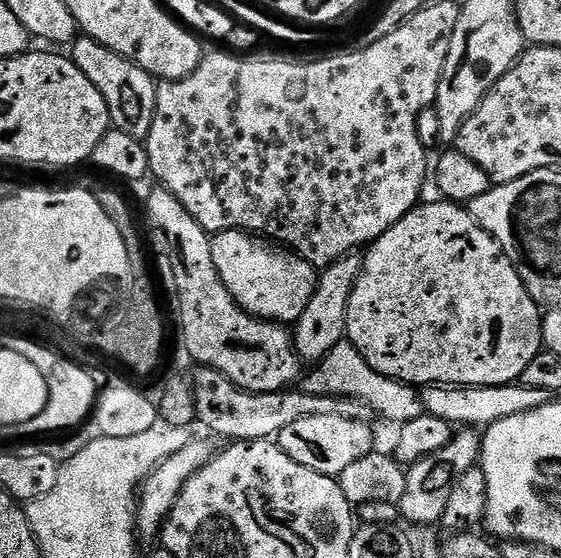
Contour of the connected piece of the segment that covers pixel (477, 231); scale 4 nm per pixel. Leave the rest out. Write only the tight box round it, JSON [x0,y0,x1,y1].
[346,199,543,387]

